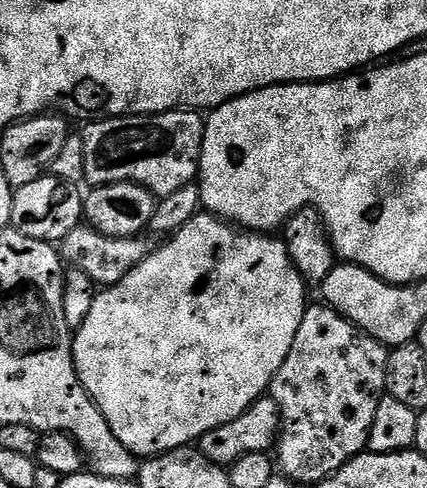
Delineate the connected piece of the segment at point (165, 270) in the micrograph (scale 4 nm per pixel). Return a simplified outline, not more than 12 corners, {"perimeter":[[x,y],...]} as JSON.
{"perimeter":[[187,221],[98,290],[73,364],[132,455],[268,392],[307,284]]}

